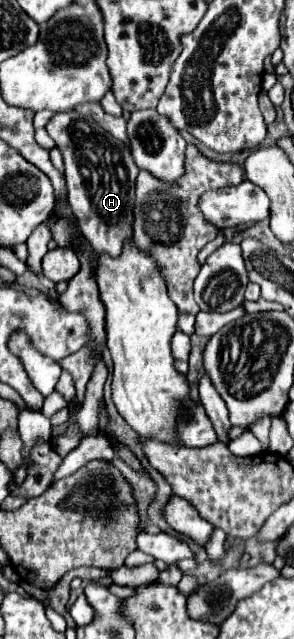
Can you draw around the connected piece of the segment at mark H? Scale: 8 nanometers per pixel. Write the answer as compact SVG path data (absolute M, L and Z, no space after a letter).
M74 110L54 114L46 124L46 130L64 156L68 204L78 220L82 236L96 254L120 256L124 244L132 238L134 188L140 172L134 164L130 148L120 144L114 136L108 136L108 132L104 132L92 116L80 116Z

